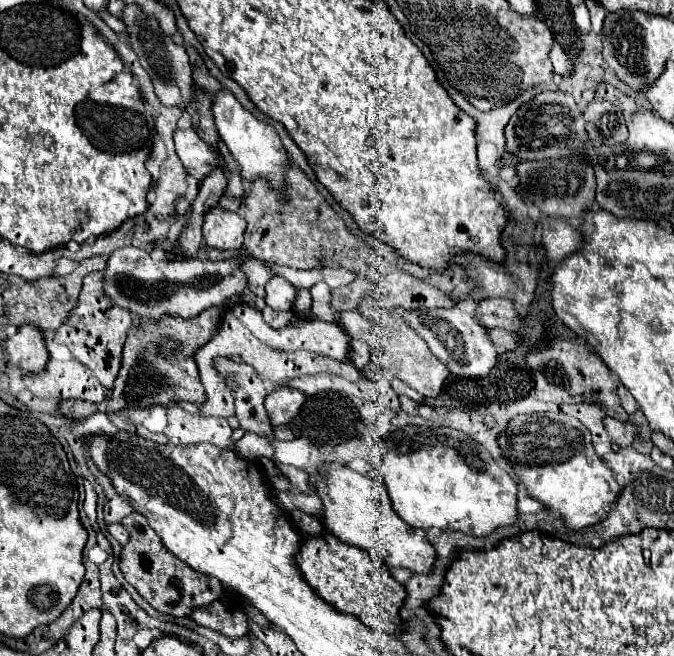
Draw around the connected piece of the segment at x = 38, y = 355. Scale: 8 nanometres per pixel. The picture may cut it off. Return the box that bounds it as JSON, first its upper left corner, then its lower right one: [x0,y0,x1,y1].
[5,325,49,373]

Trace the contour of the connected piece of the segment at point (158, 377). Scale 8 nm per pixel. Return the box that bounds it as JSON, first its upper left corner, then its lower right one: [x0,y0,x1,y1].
[59,307,223,419]

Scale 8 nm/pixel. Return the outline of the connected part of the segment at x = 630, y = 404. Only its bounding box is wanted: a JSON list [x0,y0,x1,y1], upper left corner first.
[617,383,637,415]

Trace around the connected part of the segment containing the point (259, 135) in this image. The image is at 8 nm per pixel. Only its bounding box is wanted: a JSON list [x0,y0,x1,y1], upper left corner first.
[211,89,287,189]

